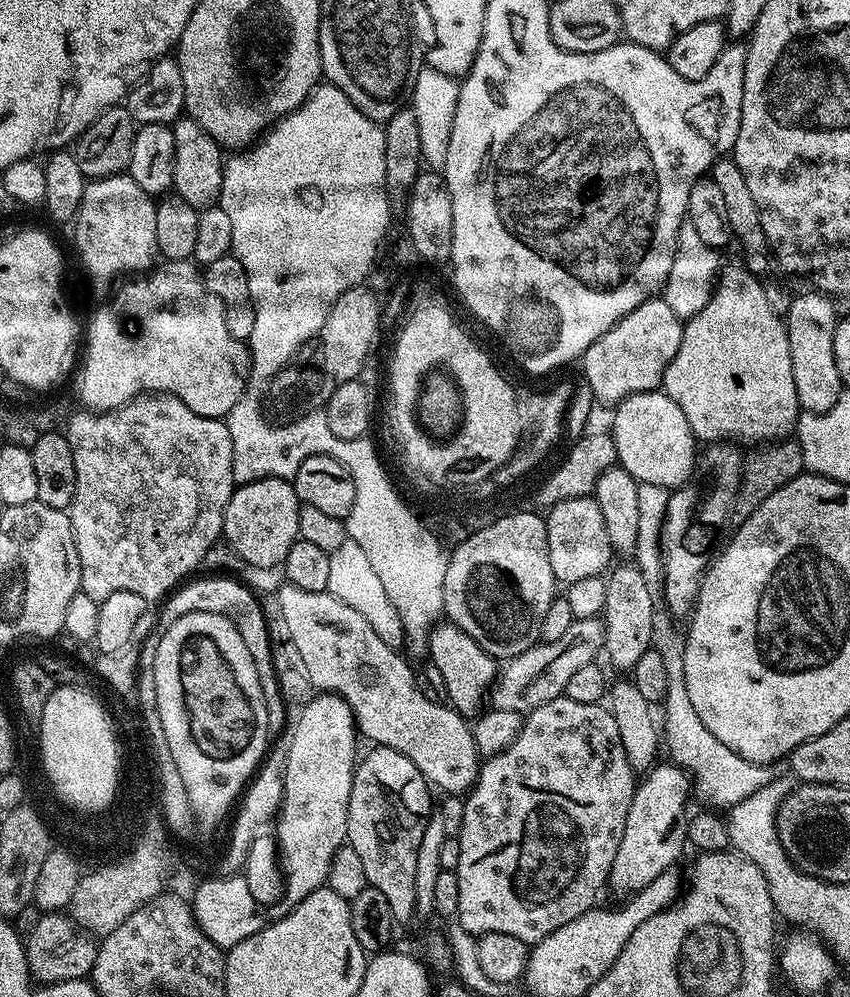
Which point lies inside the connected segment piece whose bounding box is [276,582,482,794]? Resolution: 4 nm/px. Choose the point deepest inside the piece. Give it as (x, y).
(343, 656)

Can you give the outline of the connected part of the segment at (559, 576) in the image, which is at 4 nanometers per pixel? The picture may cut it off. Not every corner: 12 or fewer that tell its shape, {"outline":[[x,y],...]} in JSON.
{"outline":[[592,496],[547,509],[561,585],[609,571],[614,553]]}

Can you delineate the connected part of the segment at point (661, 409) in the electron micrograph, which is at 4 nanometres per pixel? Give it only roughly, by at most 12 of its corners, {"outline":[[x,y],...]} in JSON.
{"outline":[[662,390],[615,405],[619,467],[675,490],[692,479],[698,441]]}

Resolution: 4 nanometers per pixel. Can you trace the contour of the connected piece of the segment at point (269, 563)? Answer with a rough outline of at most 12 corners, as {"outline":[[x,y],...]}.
{"outline":[[271,476],[239,485],[223,539],[276,568],[299,537],[300,499]]}

